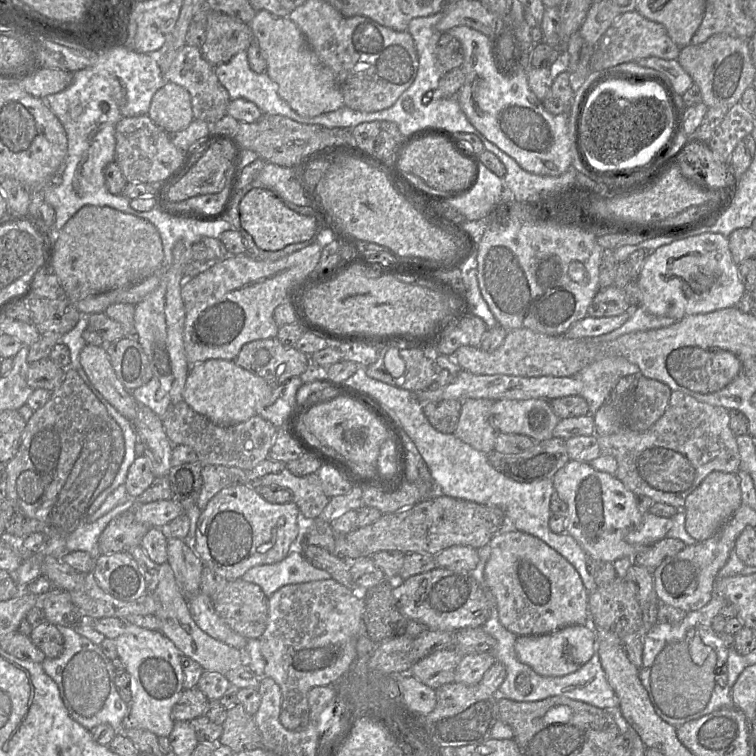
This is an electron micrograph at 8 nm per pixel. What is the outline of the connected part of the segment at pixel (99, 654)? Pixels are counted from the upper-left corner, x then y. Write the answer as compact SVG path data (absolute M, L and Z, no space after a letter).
M55 626L64 638L63 652L57 658L46 657L41 665L57 684L70 717L89 731L101 724L121 731L127 721L130 704L123 701L117 691L112 661L102 652L100 645L79 635L73 628Z

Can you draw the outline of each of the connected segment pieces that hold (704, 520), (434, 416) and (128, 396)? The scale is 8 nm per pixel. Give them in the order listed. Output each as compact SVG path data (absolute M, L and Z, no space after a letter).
M714 471L686 498L683 507L686 531L698 542L704 541L712 537L741 505L742 495L737 473Z
M457 399L425 402L423 412L436 430L454 434L460 417L461 405L462 402Z
M85 345L80 363L95 388L131 423L138 414L138 402L132 391L118 379L105 346Z

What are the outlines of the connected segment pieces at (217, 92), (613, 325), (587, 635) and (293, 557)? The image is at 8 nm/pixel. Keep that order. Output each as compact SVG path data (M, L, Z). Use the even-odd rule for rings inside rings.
M183 46L164 73L164 79L184 87L189 92L194 119L213 125L227 115L227 107L230 103L229 93L218 80L215 67L203 58L199 47Z
M631 306L621 315L595 318L586 316L574 323L564 334L568 338L592 338L609 333L621 327L636 311L638 306Z
M588 622L565 626L548 634L518 636L515 652L520 662L531 667L539 675L564 676L578 670L597 652L596 633Z
M295 547L283 560L257 565L245 572L241 579L261 587L267 597L288 584L298 584L317 580L331 579L331 575L314 567Z

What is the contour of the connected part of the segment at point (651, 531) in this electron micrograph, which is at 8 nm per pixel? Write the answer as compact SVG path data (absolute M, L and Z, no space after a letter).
M647 511L640 525L627 534L626 542L635 546L651 545L665 538L672 526L672 517L656 516Z

